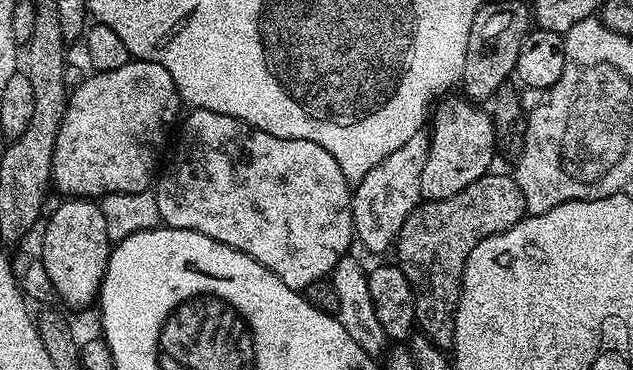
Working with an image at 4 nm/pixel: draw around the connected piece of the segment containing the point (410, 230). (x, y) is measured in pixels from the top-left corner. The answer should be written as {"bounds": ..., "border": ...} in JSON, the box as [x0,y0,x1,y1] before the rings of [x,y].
{"bounds":[396,174,526,349],"border":[[[494,174],[481,175],[476,181],[472,181],[472,185],[460,189],[460,193],[452,197],[419,202],[408,217],[408,221],[404,221],[396,240],[396,252],[398,251],[396,266],[404,273],[404,277],[408,277],[408,285],[412,285],[417,330],[443,349],[450,349],[454,346],[456,309],[462,292],[464,269],[472,249],[476,249],[480,241],[512,229],[526,215],[520,185],[516,185],[516,181],[509,174]]]}

